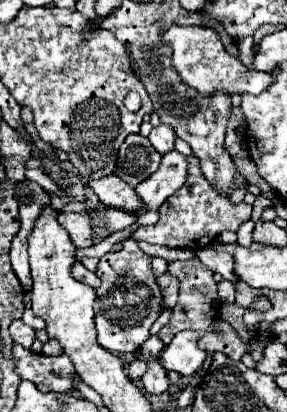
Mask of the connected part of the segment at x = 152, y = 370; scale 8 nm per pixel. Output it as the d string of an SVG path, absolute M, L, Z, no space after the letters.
M137 353L137 359L147 363L147 373L143 375L143 387L147 393L151 395L161 395L167 391L169 387L169 379L167 379L167 371L161 367L161 363L157 359L145 359L143 355Z

